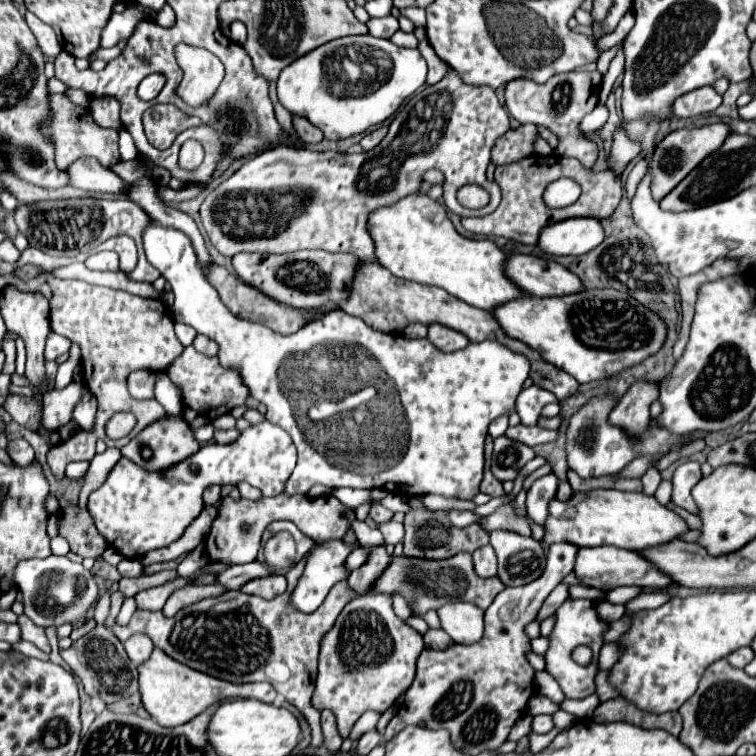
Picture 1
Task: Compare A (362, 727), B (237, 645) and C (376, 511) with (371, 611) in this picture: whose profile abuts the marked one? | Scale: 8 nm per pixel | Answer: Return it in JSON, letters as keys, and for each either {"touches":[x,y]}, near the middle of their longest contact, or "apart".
{"A":{"touches":[361,716]},"B":{"touches":[318,653]},"C":"apart"}

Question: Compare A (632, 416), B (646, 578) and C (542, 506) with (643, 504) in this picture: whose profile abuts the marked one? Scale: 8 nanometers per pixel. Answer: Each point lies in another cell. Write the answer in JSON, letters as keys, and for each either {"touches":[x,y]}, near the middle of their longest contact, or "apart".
{"A":"apart","B":{"touches":[612,546]},"C":{"touches":[548,510]}}

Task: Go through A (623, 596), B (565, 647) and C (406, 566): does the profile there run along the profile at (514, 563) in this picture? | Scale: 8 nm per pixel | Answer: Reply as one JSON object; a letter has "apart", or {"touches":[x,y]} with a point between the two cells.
{"A":"apart","B":"apart","C":{"touches":[501,580]}}

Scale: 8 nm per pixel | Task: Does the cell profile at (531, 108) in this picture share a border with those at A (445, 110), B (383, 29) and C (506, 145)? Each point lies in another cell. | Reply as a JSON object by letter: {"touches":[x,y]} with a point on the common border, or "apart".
{"A":{"touches":[507,111]},"B":"apart","C":{"touches":[530,123]}}

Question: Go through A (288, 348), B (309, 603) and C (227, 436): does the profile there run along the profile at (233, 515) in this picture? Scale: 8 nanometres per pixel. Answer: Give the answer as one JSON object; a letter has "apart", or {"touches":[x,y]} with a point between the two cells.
{"A":{"touches":[293,495]},"B":{"touches":[328,540]},"C":"apart"}

